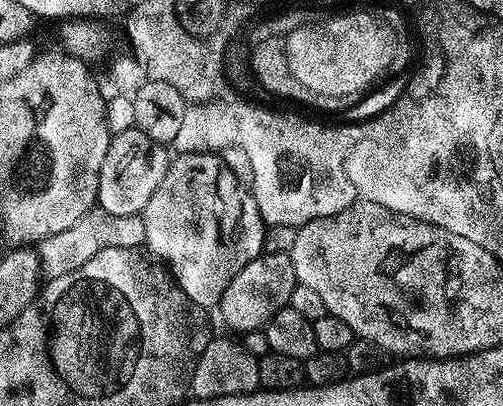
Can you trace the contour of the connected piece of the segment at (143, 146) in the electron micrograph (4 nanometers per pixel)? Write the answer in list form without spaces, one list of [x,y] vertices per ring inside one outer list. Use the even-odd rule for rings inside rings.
[[[130,129],[114,134],[109,143],[109,151],[105,151],[105,163],[101,163],[99,172],[99,186],[97,187],[98,208],[109,211],[109,215],[140,215],[145,203],[153,199],[153,191],[161,187],[161,179],[165,179],[165,171],[169,164],[168,150],[157,144],[149,135],[145,135],[140,129]]]

